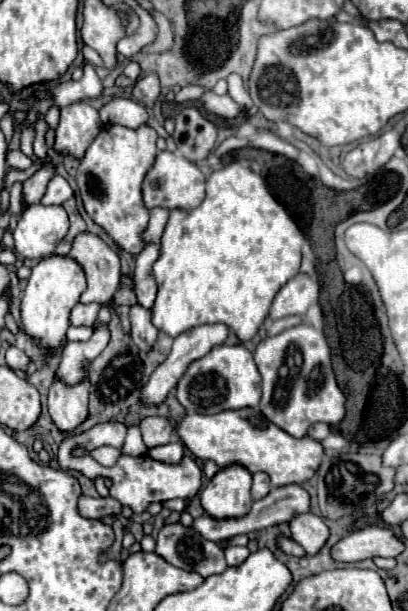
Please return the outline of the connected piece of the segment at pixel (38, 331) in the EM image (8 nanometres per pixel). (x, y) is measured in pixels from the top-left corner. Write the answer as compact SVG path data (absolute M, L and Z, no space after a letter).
M48 256L32 268L32 276L24 288L20 318L24 332L46 352L54 352L66 344L66 330L70 326L70 310L78 304L80 294L86 290L82 268L68 256Z

